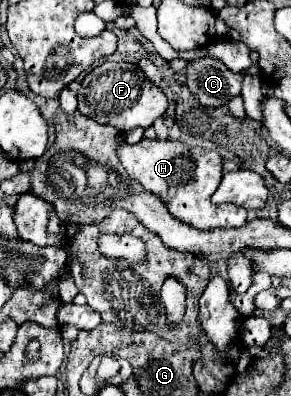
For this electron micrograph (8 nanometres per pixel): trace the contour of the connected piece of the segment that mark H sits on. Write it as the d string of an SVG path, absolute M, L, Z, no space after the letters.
M142 139L140 143L122 143L116 149L116 155L122 167L132 179L136 179L146 191L160 195L168 211L196 227L196 229L214 229L214 227L240 227L246 223L246 211L236 205L212 205L210 197L218 189L222 179L222 157L216 151L206 151L202 147L188 147L182 141L170 139Z

